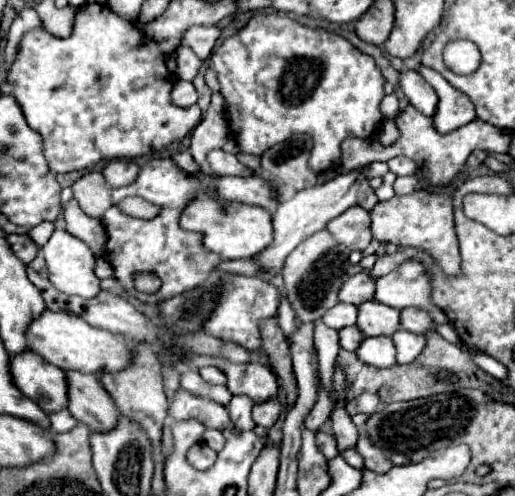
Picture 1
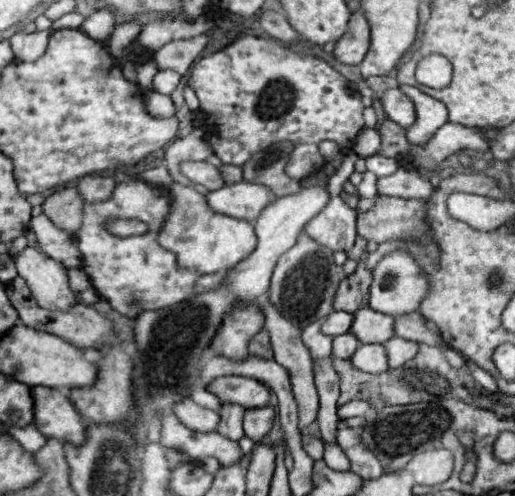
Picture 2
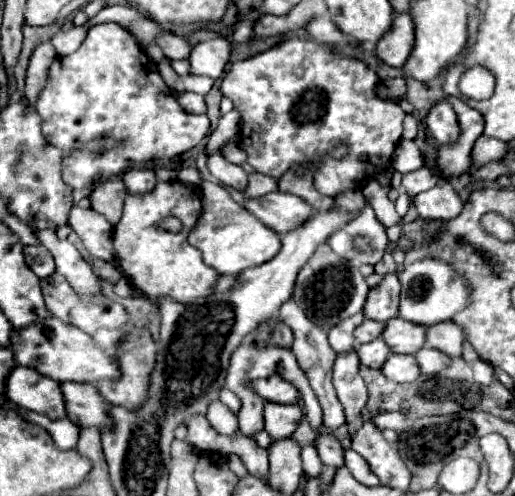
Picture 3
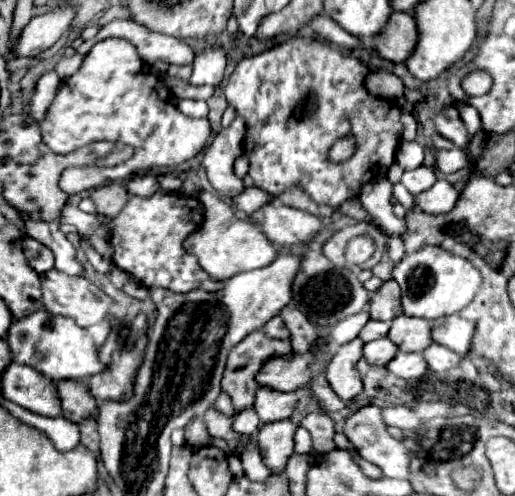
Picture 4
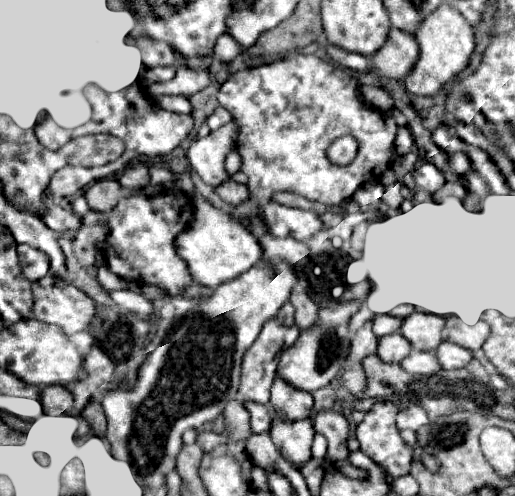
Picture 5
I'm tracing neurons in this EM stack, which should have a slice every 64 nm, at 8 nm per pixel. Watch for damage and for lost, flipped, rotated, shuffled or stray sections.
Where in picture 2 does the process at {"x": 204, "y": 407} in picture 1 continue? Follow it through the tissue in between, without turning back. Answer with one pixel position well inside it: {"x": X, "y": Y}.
{"x": 199, "y": 446}

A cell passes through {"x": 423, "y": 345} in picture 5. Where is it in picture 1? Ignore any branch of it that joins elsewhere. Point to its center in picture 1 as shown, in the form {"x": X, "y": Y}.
{"x": 373, "y": 319}

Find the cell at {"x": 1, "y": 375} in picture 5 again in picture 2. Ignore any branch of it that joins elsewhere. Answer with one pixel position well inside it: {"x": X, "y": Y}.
{"x": 12, "y": 403}

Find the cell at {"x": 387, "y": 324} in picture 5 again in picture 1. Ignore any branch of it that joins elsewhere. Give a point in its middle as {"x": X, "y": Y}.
{"x": 342, "y": 316}

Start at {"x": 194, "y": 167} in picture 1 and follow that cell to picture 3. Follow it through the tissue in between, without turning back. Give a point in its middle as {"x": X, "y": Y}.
{"x": 191, "y": 176}

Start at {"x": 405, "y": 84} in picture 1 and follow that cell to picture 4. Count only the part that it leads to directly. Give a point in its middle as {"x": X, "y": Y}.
{"x": 448, "y": 124}

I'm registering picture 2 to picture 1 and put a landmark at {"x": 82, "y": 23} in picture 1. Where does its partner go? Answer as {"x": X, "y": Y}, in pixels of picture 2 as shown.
{"x": 55, "y": 46}

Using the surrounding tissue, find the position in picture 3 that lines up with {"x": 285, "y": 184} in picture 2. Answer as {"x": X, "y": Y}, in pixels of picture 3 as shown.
{"x": 318, "y": 197}

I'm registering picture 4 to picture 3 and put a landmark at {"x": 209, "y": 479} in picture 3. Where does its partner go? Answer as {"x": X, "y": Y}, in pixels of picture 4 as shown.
{"x": 203, "y": 475}

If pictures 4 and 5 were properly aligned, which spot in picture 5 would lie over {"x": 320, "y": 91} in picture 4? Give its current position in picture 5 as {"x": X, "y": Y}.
{"x": 318, "y": 101}

